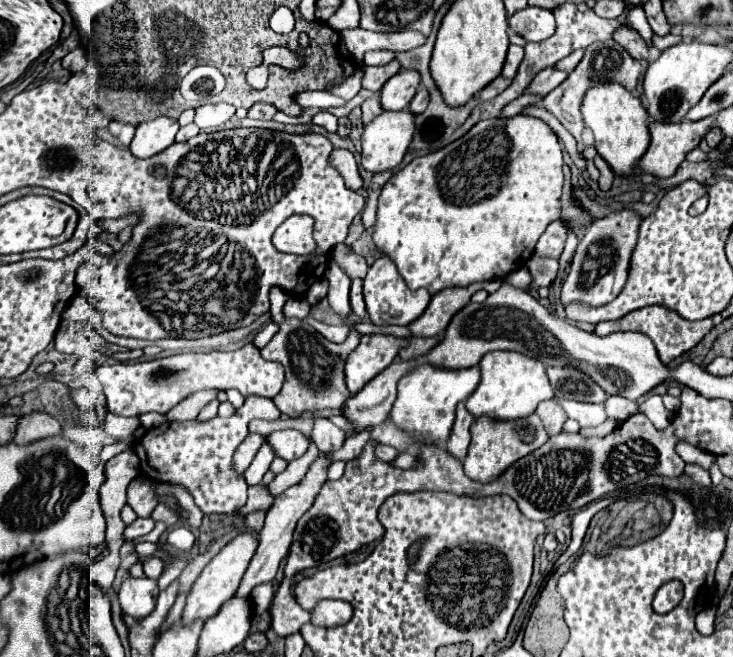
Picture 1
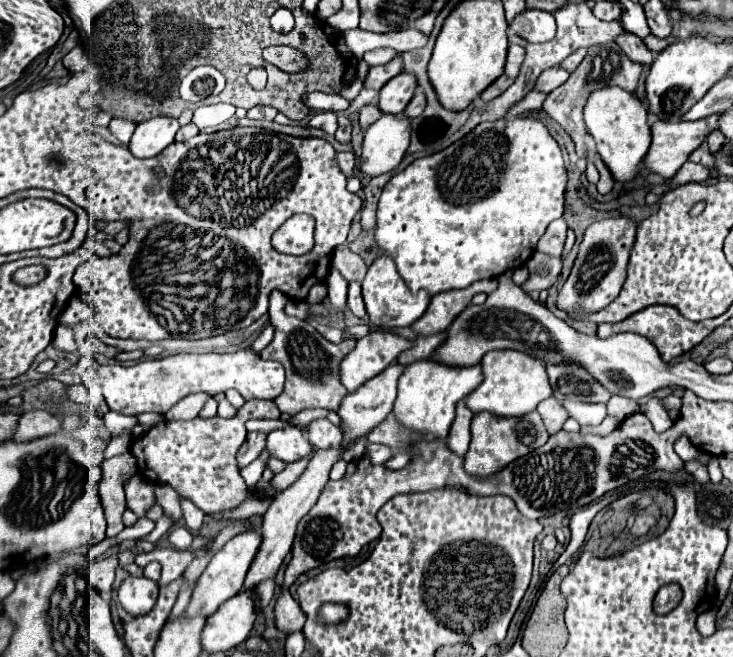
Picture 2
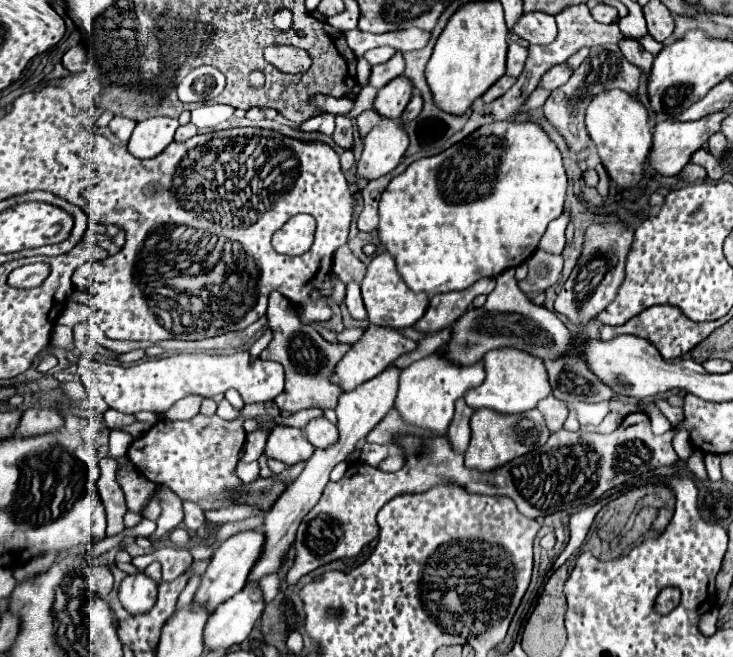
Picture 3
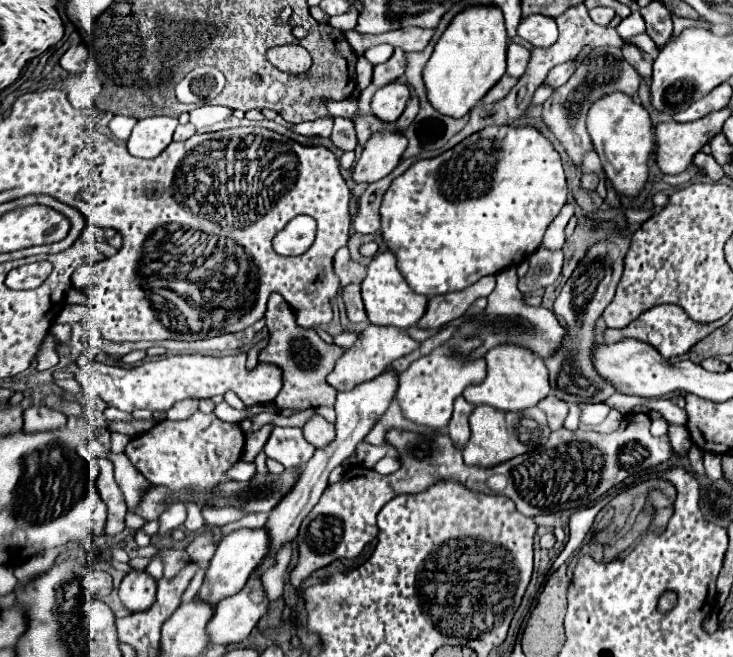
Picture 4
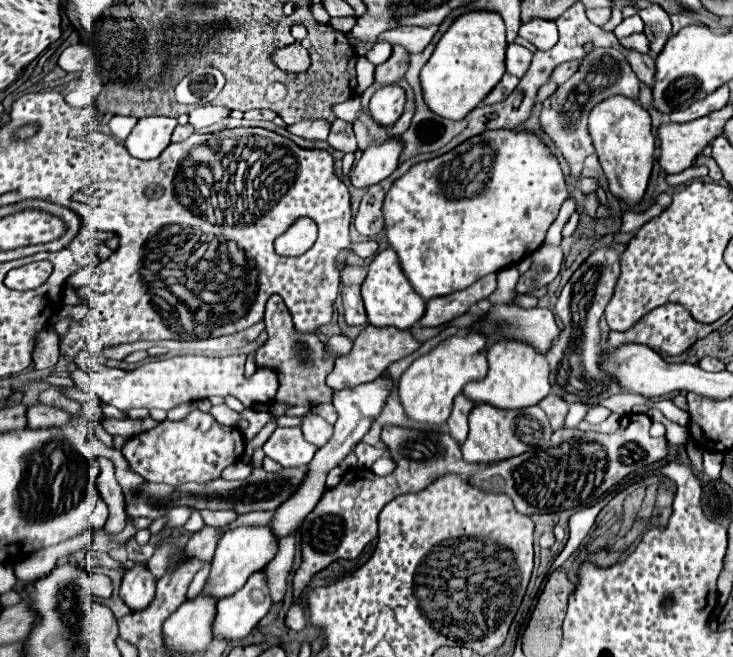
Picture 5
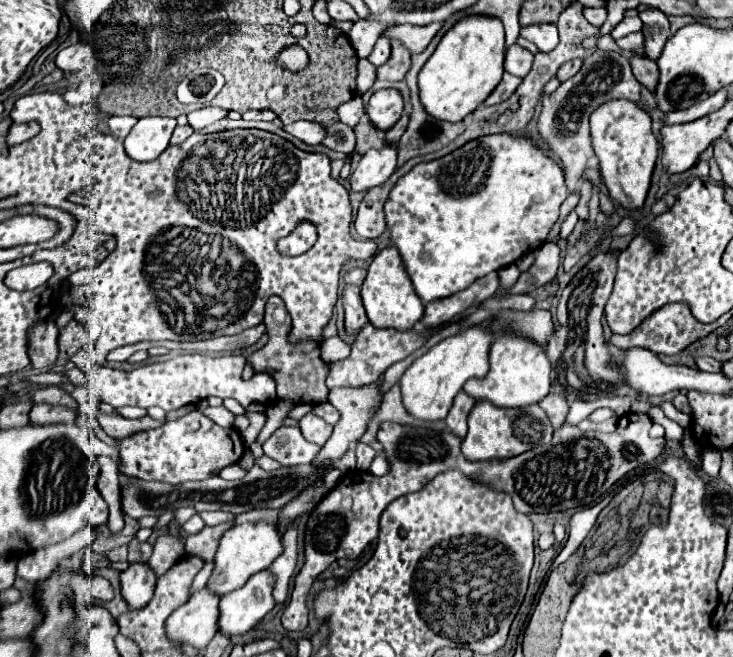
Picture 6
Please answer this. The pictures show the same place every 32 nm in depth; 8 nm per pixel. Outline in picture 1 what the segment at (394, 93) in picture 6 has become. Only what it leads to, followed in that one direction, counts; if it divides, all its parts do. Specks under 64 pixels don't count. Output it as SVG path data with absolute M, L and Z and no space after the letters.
M402 68L394 78L390 78L382 86L382 94L380 94L382 108L384 110L404 110L404 108L408 108L418 86L420 86L420 74L410 70L410 68Z

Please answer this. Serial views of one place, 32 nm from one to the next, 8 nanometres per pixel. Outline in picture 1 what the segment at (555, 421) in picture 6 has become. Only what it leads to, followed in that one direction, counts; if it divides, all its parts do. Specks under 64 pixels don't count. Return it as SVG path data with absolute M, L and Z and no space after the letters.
M546 400L538 406L536 414L540 416L544 430L548 432L548 436L556 436L558 432L562 432L562 426L566 422L566 412L556 404L556 400Z

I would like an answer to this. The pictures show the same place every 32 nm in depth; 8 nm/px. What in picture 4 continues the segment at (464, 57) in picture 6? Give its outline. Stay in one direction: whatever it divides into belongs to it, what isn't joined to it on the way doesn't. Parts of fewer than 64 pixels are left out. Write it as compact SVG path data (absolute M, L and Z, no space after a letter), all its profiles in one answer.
M466 6L458 12L440 40L424 68L424 82L430 104L444 116L462 118L506 72L508 34L500 8Z

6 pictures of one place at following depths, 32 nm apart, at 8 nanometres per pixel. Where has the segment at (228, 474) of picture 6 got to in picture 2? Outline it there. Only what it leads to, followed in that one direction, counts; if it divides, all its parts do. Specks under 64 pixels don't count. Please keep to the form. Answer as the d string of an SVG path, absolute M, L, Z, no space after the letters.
M266 448L260 452L260 456L252 462L252 464L248 464L246 468L242 468L240 470L240 474L242 474L242 478L246 480L246 484L248 486L254 486L256 482L260 482L262 480L262 472L264 472L264 468L268 466L268 460L270 460L272 456L268 456L268 452L266 452Z

